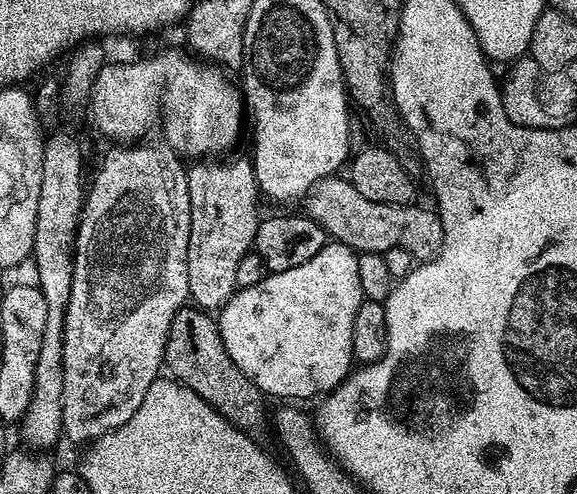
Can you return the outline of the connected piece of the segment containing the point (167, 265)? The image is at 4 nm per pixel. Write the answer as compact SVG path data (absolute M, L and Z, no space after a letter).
M118 144L115 150L103 156L98 175L86 191L82 219L74 236L72 292L62 341L62 433L65 441L89 444L132 420L132 412L140 408L148 388L160 377L172 316L176 316L190 298L187 167L182 166L183 159L165 144L138 145L142 144Z

